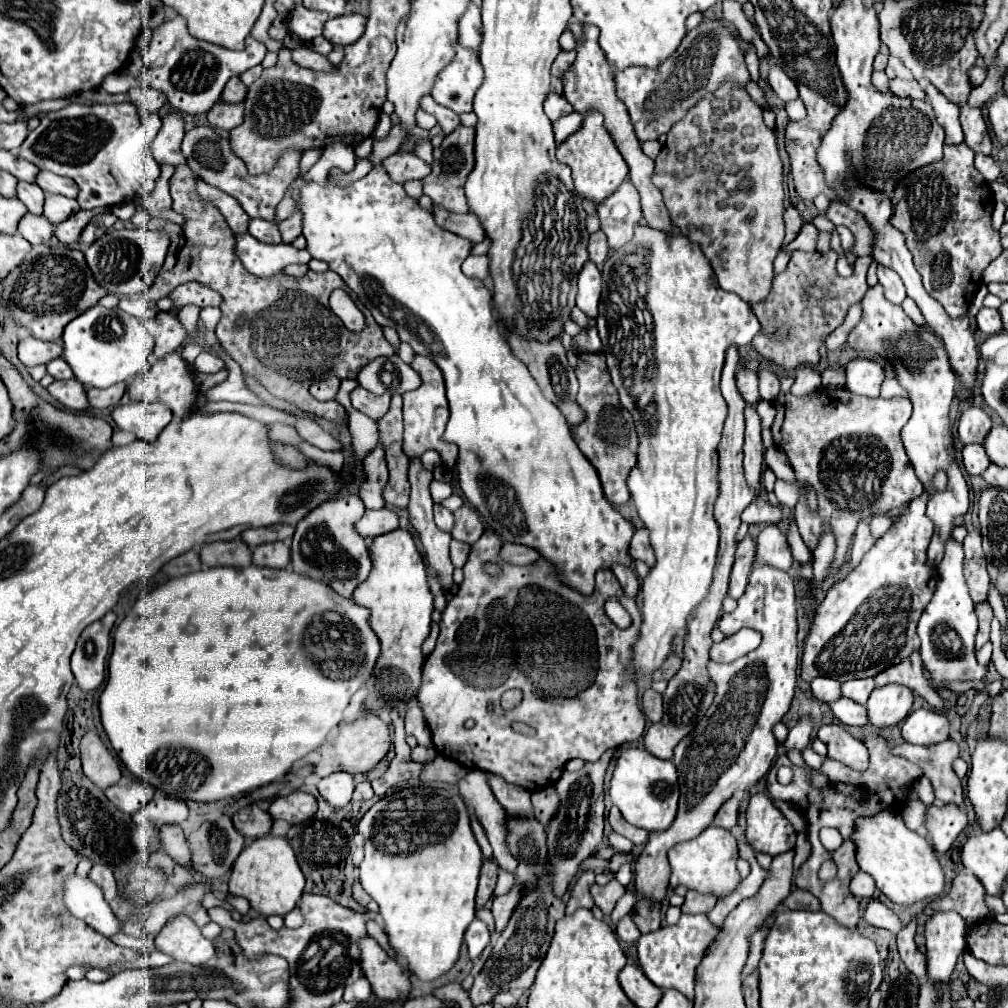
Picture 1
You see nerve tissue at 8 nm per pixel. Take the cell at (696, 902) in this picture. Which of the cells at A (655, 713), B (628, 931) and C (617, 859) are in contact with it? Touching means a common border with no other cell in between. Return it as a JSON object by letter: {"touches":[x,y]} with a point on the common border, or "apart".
{"A":"apart","B":"apart","C":"apart"}

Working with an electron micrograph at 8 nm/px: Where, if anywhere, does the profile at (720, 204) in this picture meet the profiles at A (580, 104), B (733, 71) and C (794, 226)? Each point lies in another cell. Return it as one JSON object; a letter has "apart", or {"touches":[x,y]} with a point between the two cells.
{"A":{"touches":[661,196]},"B":{"touches":[702,98]},"C":{"touches":[784,226]}}

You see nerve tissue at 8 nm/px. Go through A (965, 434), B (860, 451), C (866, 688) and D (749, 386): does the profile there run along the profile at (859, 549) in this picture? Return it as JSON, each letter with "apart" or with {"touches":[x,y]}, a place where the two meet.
{"A":"apart","B":{"touches":[853,539]},"C":"apart","D":"apart"}

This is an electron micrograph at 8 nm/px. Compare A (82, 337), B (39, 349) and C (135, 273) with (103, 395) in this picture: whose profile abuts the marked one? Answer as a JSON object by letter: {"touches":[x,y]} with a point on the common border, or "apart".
{"A":{"touches":[106,386]},"B":"apart","C":"apart"}

